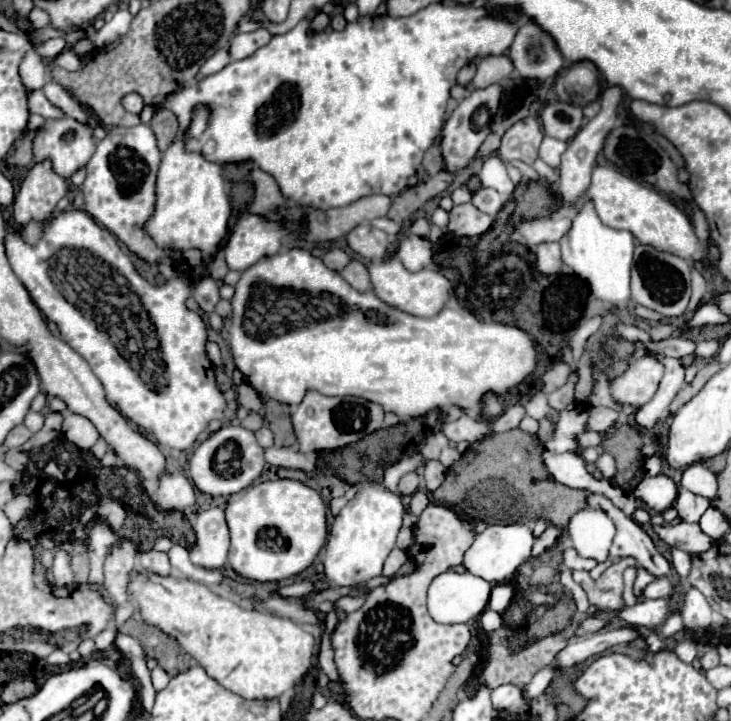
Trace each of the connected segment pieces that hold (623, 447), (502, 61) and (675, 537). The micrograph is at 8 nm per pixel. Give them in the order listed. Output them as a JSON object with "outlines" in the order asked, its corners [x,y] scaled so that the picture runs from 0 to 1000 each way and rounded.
{"outlines":[[[[843,584],[840,601],[824,601],[821,623],[834,628],[843,639],[843,659],[834,664],[834,670],[856,684],[867,681],[873,667],[884,659],[884,631],[878,631],[878,601],[859,587]]],[[[689,76],[662,79],[662,85],[654,87],[654,101],[646,112],[646,121],[657,123],[657,121],[668,121],[673,115],[684,115],[689,107],[698,104],[698,98],[700,98],[700,87],[695,79],[689,79]]],[[[927,725],[927,728],[893,730],[893,735],[900,735],[900,745],[917,756],[927,759],[933,764],[949,767],[949,764],[966,764],[971,753],[977,753],[969,742],[960,739],[955,725]]]]}

